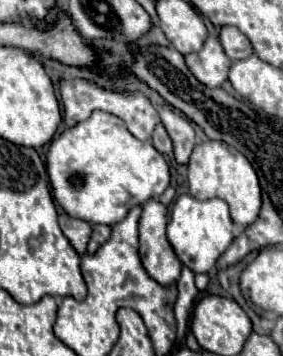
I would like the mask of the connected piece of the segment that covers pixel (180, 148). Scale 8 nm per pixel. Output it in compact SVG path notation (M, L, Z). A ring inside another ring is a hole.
M159 107L159 117L173 141L173 153L175 153L175 161L179 165L187 165L189 161L189 153L193 151L195 145L195 131L189 125L187 117L183 117L181 113L173 111L171 107Z

